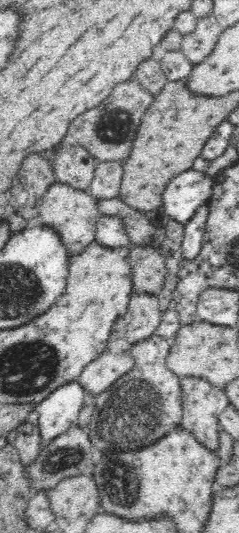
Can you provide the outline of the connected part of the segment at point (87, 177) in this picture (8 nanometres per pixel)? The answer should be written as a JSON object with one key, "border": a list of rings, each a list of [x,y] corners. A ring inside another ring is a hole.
{"border":[[[82,146],[76,148],[61,148],[54,152],[54,156],[50,160],[52,170],[58,183],[66,183],[75,189],[88,190],[94,178],[94,170],[98,161]]]}

